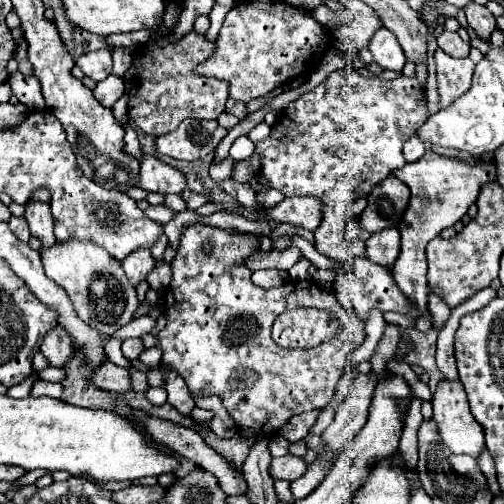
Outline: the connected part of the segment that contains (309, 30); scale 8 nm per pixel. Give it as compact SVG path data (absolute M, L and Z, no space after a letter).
M241 1L227 13L215 45L213 59L207 59L205 67L197 71L229 81L229 97L249 103L289 79L315 69L331 47L331 35L327 29L323 33L323 25L307 9L293 7L285 1Z

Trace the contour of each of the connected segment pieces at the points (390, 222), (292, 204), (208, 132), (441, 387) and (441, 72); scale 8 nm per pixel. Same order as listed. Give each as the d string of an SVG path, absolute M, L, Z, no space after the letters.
M395 175L383 179L367 197L367 209L361 213L361 227L377 233L387 227L397 227L409 203L409 189Z
M285 197L265 213L275 223L289 223L307 231L315 231L321 223L321 203L315 197Z
M185 119L171 133L157 137L155 149L159 155L167 155L179 161L197 161L215 151L219 141L227 135L217 121Z
M443 379L437 385L431 403L433 403L433 419L439 425L439 435L443 437L445 445L453 453L465 453L465 455L471 455L471 457L479 457L479 453L485 447L485 435L483 435L483 427L475 421L475 417L469 411L469 401L467 401L463 385L459 381Z
M435 51L435 65L437 65L437 81L439 81L439 95L441 95L441 109L449 107L457 97L461 97L471 87L473 77L473 61L467 59L453 59L445 51Z

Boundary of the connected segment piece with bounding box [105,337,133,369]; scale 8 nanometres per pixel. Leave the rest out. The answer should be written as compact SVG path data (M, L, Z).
M111 337L111 339L105 343L105 353L107 353L107 357L109 357L115 365L119 365L119 367L125 367L125 369L131 369L131 367L133 367L131 361L123 357L123 353L121 353L121 341L119 341L119 339Z

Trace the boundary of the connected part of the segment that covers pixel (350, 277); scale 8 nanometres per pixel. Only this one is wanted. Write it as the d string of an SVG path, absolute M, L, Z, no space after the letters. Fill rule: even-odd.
M351 259L349 273L345 273L345 267L339 269L334 289L335 296L339 297L339 304L343 305L344 309L355 309L361 321L365 321L365 317L371 309L397 311L397 313L407 313L407 309L411 309L411 305L407 305L407 297L403 297L403 293L399 293L391 273L385 267L371 263L369 259Z

